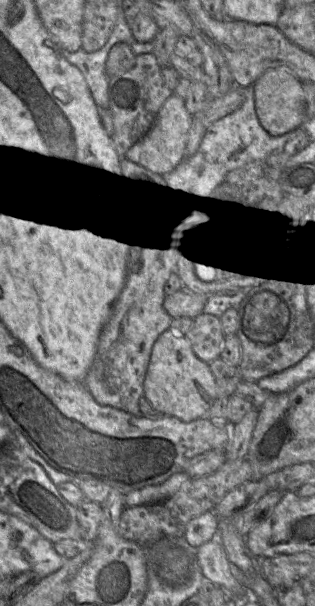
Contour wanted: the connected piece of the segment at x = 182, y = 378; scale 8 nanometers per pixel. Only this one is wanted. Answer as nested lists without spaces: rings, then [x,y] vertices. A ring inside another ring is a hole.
[[[165,330],[153,345],[144,380],[144,397],[161,415],[184,422],[206,417],[218,398],[217,386],[209,364],[199,359],[184,335]]]

